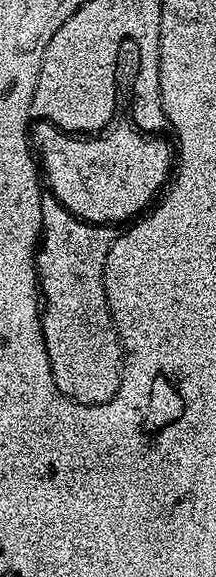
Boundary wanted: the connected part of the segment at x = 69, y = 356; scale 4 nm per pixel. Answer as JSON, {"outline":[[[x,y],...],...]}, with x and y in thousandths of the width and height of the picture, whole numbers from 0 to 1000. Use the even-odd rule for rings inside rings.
{"outline":[[[213,333],[194,340],[194,409],[176,421],[167,435],[167,494],[185,504],[185,556],[194,560],[194,593],[213,600],[213,608],[231,619],[231,636],[241,638],[241,652],[259,672],[278,672],[278,679],[296,679],[306,690],[324,690],[338,697],[361,697],[380,704],[440,704],[444,700],[481,700],[500,693],[519,693],[537,686],[537,679],[565,664],[565,598],[546,588],[546,577],[528,567],[528,556],[509,546],[509,530],[491,523],[491,501],[481,499],[481,464],[500,451],[500,437],[519,430],[519,423],[537,423],[551,393],[528,388],[458,388],[444,385],[389,385],[333,367],[315,367],[315,360],[296,360],[296,354],[273,343],[255,343],[245,336]]]}

